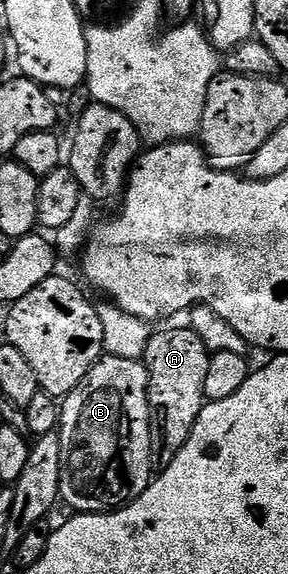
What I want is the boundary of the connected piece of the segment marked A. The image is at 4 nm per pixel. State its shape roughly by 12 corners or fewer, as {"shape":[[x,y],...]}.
{"shape":[[189,325],[154,330],[153,466],[185,450],[207,402],[211,352]]}

